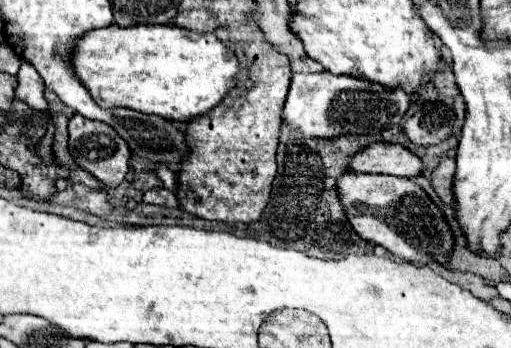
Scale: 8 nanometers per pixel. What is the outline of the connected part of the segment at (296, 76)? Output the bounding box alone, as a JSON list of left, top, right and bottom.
[284,73,412,139]

